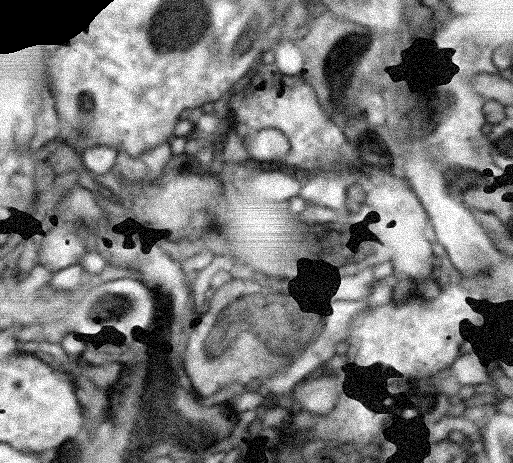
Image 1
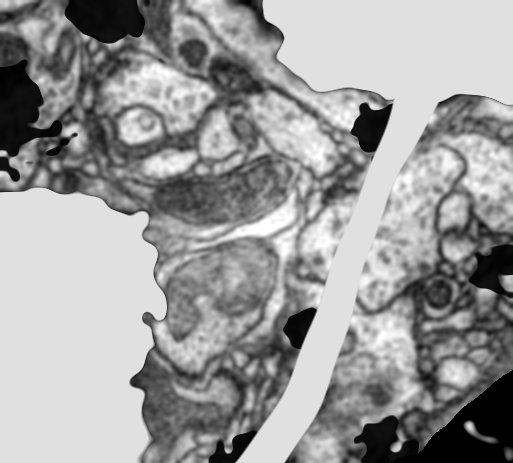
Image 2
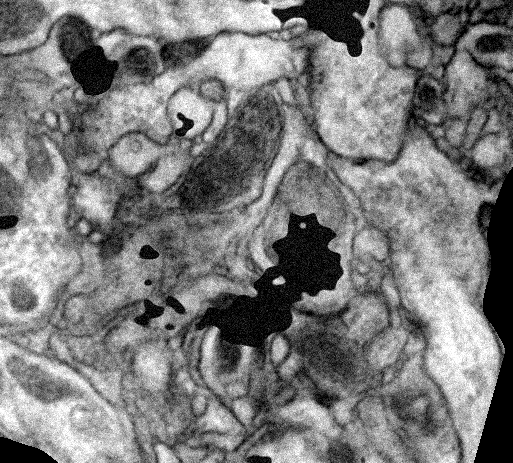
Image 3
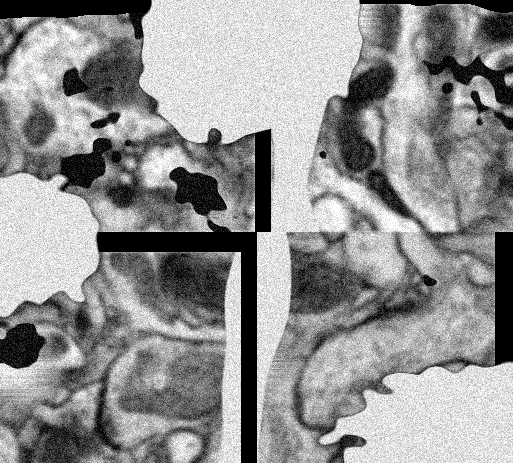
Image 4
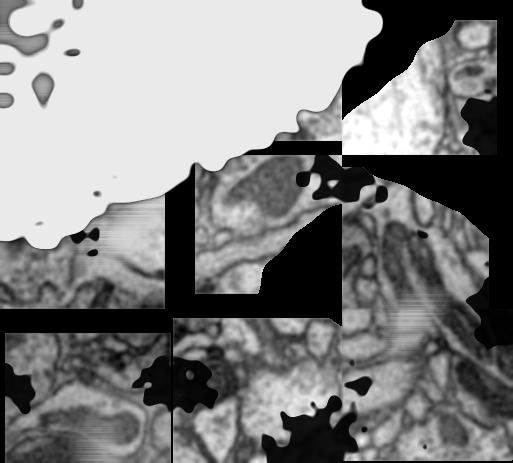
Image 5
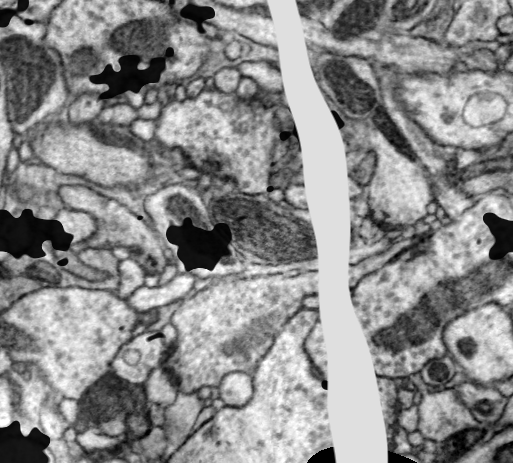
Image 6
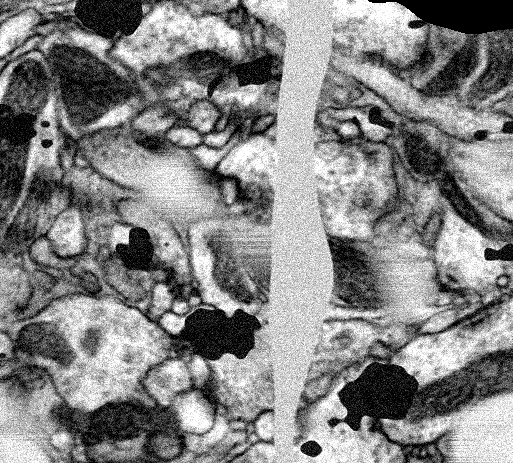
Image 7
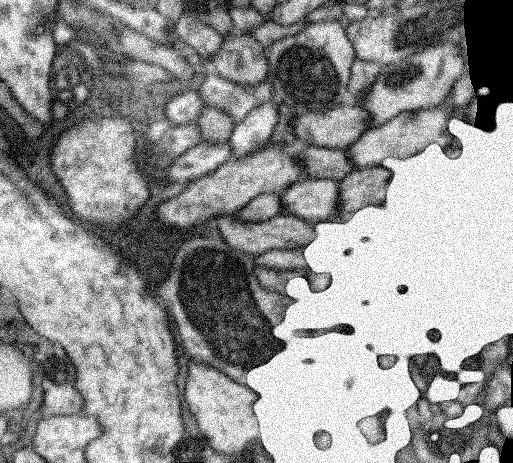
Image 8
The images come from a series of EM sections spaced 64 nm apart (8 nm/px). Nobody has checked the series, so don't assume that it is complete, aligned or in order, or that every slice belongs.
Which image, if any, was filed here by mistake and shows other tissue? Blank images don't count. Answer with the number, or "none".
8

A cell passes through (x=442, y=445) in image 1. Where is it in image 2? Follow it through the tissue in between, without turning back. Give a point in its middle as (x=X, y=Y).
(x=475, y=338)

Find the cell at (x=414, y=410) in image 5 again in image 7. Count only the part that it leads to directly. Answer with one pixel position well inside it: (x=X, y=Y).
(x=156, y=120)

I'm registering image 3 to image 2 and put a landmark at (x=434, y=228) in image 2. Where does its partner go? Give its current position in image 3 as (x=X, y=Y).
(x=391, y=51)

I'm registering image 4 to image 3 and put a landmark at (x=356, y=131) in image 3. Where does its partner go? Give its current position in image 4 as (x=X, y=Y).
(x=326, y=378)

